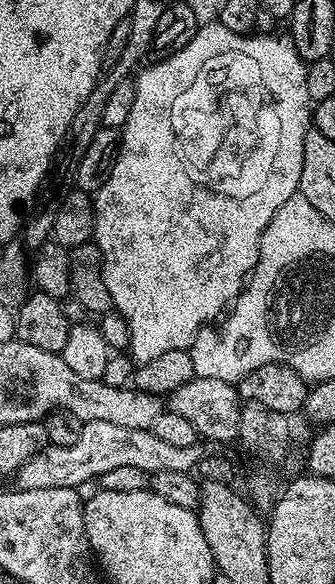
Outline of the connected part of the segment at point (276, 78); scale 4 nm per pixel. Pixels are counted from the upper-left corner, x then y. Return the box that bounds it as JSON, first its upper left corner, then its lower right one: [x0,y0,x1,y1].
[92,22,314,365]

